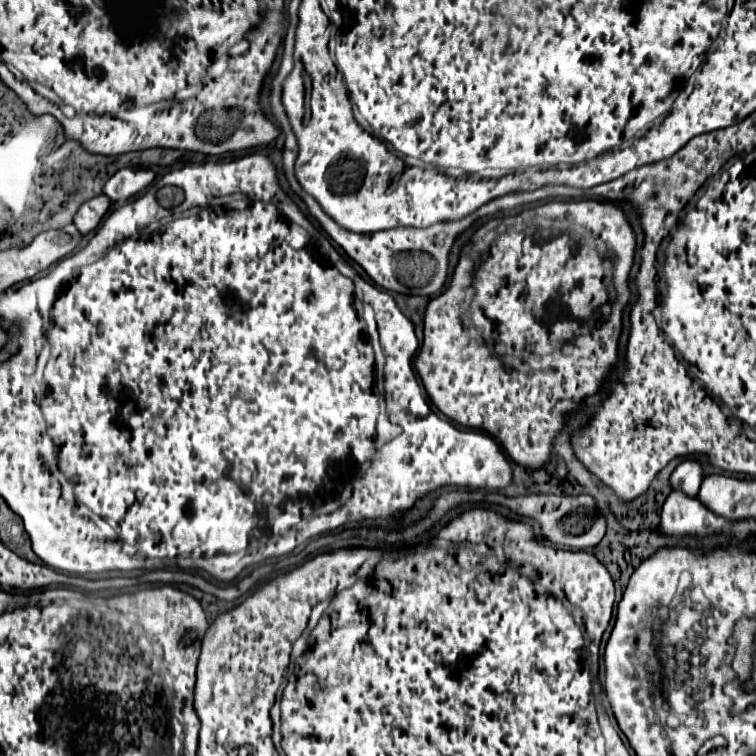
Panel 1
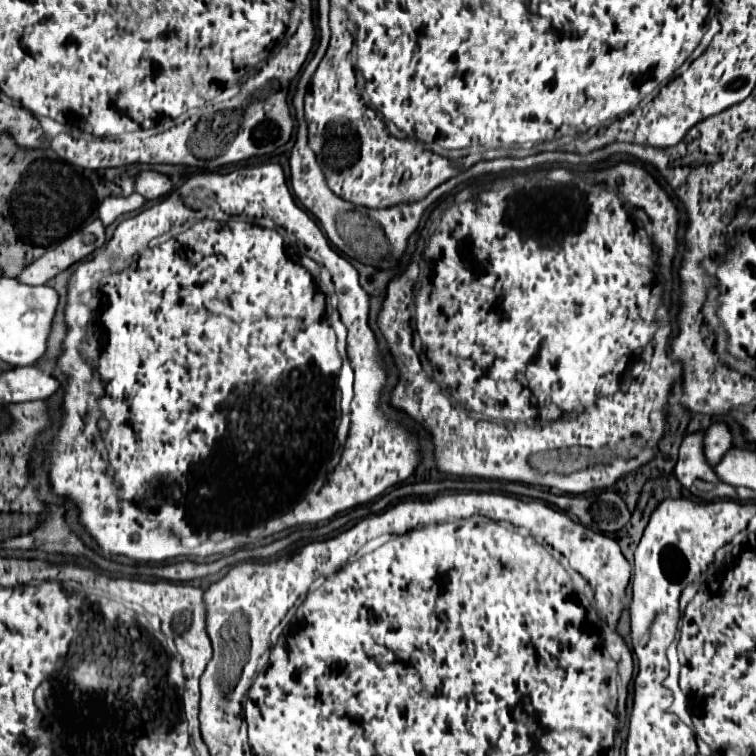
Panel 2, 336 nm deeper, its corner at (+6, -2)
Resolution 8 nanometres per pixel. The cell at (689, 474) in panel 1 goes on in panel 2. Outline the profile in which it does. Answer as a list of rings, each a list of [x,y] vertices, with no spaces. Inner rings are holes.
[[[723,422],[713,424],[707,430],[707,436],[705,436],[705,456],[707,456],[707,460],[713,466],[719,464],[721,458],[725,456],[725,452],[731,448],[731,444],[733,444],[733,434],[731,434],[729,426],[723,424]]]

